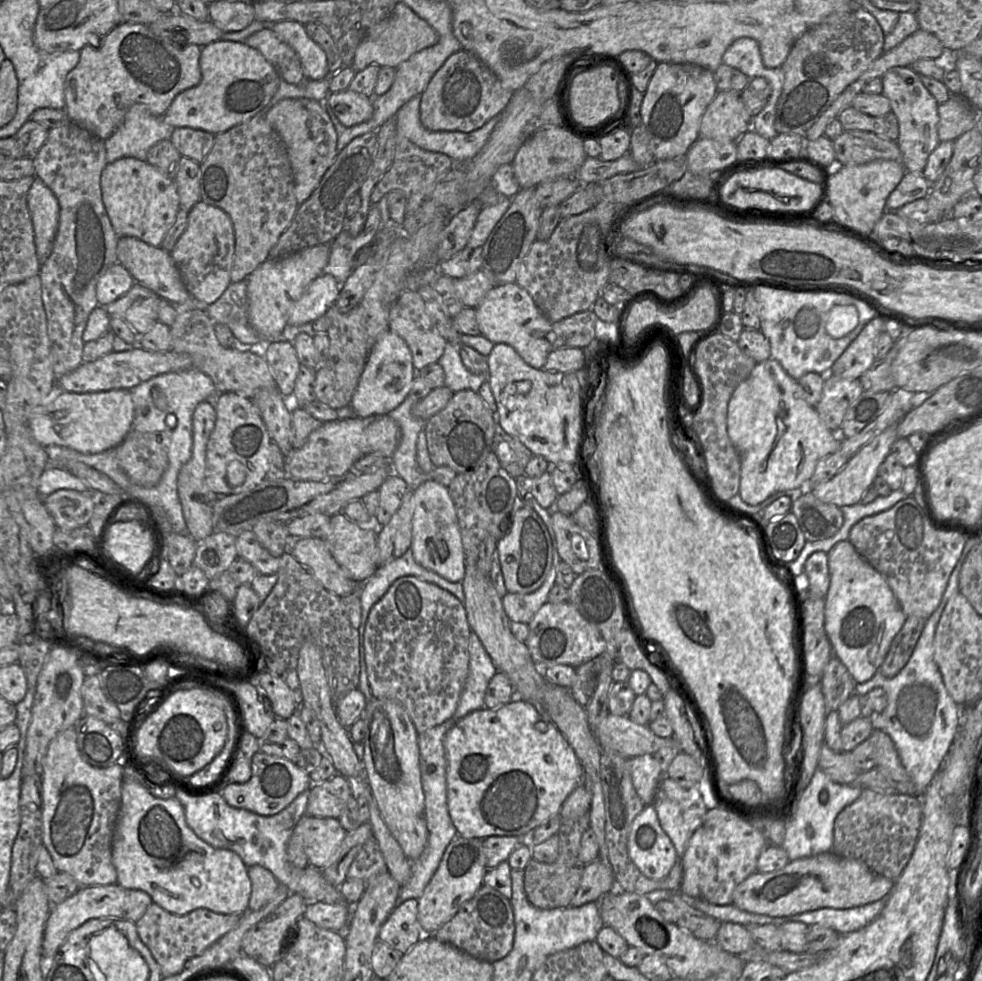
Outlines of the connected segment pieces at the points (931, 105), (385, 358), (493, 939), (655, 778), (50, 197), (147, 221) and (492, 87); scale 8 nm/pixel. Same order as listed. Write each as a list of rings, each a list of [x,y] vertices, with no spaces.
[[[910,66],[893,67],[881,79],[882,94],[889,99],[891,111],[899,124],[899,136],[896,143],[901,152],[901,163],[906,172],[922,173],[929,155],[940,143],[937,131],[939,104],[923,85],[919,74]]]
[[[390,330],[384,332],[369,350],[363,372],[350,402],[353,415],[365,418],[389,414],[409,395],[415,376],[412,354],[405,341]]]
[[[482,885],[433,936],[480,960],[491,963],[501,960],[511,951],[515,938],[514,913],[510,899],[494,888]]]
[[[645,754],[627,759],[633,786],[644,805],[652,805],[658,785],[663,777],[658,762],[652,754]]]
[[[35,178],[27,196],[34,229],[36,255],[40,264],[50,256],[58,228],[59,204],[53,192],[40,178]]]
[[[124,157],[105,166],[100,186],[104,207],[117,236],[135,237],[155,247],[162,245],[180,209],[174,180],[147,161]]]
[[[461,49],[448,57],[421,94],[420,121],[430,131],[472,132],[500,114],[509,103],[513,93],[502,86],[496,74],[475,54]]]

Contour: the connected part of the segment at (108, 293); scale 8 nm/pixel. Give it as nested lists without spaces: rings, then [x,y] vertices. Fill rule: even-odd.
[[[120,263],[111,265],[99,278],[96,286],[98,306],[116,301],[125,295],[134,285],[135,280],[129,271]]]

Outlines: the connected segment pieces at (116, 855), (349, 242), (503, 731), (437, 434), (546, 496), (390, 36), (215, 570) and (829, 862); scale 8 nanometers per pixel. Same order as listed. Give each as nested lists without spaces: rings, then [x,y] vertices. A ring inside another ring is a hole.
[[[123,782],[121,786],[121,803],[118,818],[113,834],[111,845],[111,859],[117,872],[117,884],[126,888],[141,890],[150,895],[153,903],[159,905],[174,915],[186,915],[196,909],[205,908],[220,914],[242,915],[248,911],[248,904],[251,896],[251,881],[248,875],[248,867],[235,852],[228,849],[214,848],[201,840],[187,825],[184,808],[176,797],[159,799],[152,796],[142,785],[136,782]]]
[[[372,205],[362,231],[351,236],[343,230],[332,242],[329,243],[329,260],[322,275],[332,275],[338,285],[341,286],[354,271],[353,258],[355,254],[365,245],[372,242],[381,226],[381,216],[378,208]]]
[[[510,701],[495,708],[483,707],[480,710],[467,714],[446,733],[444,747],[447,757],[448,811],[458,833],[464,838],[485,839],[490,836],[524,837],[527,834],[532,834],[538,826],[547,822],[552,816],[559,814],[564,801],[579,784],[583,775],[583,767],[564,735],[545,713],[539,713],[532,703],[526,701]]]
[[[471,390],[455,392],[449,403],[425,424],[427,448],[434,466],[448,466],[457,474],[475,470],[491,452],[494,414],[481,396]]]
[[[550,471],[535,478],[523,474],[516,478],[516,485],[520,496],[533,497],[543,508],[554,509],[558,493]]]
[[[397,3],[388,18],[373,26],[358,45],[351,68],[356,72],[369,65],[397,68],[413,54],[437,44],[436,31],[411,8],[404,3]]]
[[[214,531],[204,540],[197,541],[193,565],[200,568],[209,580],[228,570],[238,558],[236,536]]]
[[[832,852],[790,861],[784,868],[770,873],[755,872],[741,882],[732,895],[732,905],[740,910],[770,917],[787,917],[823,908],[849,909],[881,900],[890,894],[895,882],[872,872],[861,861],[843,858]]]

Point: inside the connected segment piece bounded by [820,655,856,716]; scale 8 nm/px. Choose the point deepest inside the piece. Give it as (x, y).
(837, 685)

